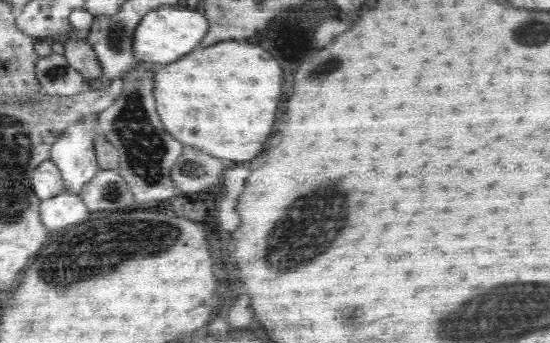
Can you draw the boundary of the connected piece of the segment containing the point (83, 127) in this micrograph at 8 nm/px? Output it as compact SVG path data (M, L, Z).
M88 115L88 117L82 117L76 124L68 126L60 135L53 139L50 159L55 163L62 175L65 191L79 195L82 187L90 179L94 179L94 175L97 175L98 171L100 171L94 148L94 141L99 134L98 115Z

